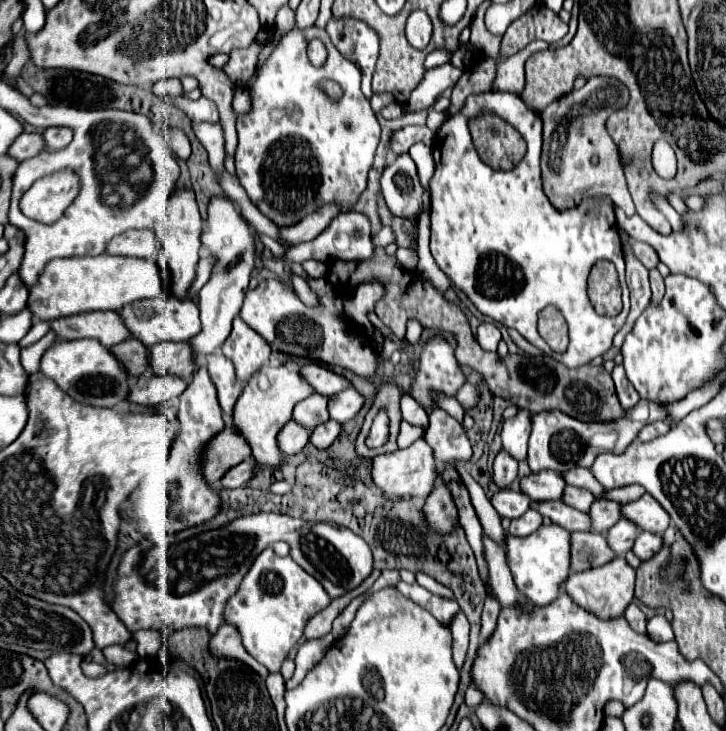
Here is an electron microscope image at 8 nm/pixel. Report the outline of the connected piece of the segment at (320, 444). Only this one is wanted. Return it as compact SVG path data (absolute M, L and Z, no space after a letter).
M329 419L329 421L325 421L325 423L321 423L321 427L315 427L313 431L311 431L311 445L315 445L317 449L327 449L337 437L339 437L339 433L341 433L341 425L337 423L337 421L333 421L333 419Z

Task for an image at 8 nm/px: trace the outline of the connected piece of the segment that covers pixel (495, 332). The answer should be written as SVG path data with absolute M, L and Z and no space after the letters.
M481 323L475 339L485 351L497 351L497 345L501 341L501 333L493 323Z

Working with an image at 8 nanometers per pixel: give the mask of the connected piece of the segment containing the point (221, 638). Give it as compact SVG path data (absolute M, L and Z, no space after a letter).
M221 625L217 629L217 633L211 635L211 641L209 641L209 653L219 659L219 657L225 657L225 659L237 659L241 663L245 663L247 667L251 667L253 671L257 671L257 675L261 677L267 677L267 669L257 663L243 647L241 647L241 637L239 637L239 631L231 625Z

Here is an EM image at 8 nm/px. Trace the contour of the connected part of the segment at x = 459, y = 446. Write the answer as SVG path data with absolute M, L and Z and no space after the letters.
M433 409L429 415L431 423L425 431L423 439L433 449L433 457L437 465L445 465L449 461L471 459L471 443L467 441L465 429L443 409Z

